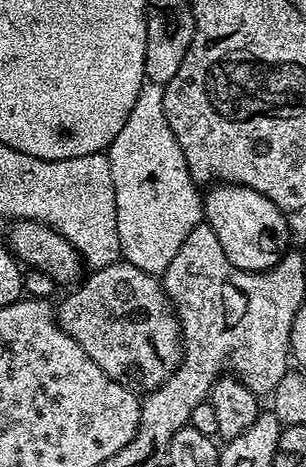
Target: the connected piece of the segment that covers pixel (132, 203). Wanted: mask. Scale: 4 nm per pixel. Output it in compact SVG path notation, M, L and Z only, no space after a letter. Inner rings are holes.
M145 83L131 114L127 114L127 122L123 122L123 130L115 134L107 149L111 182L115 182L121 259L156 276L164 275L187 234L203 220L203 196L187 170L175 134L171 134L163 110L164 93L162 85Z

